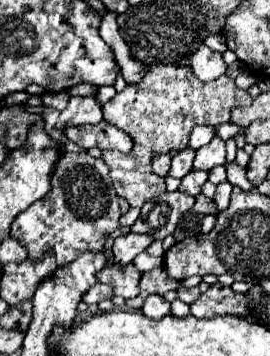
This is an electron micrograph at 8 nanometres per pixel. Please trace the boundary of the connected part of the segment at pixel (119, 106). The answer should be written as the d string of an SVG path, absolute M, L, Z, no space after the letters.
M152 65L148 75L136 83L126 85L122 93L116 93L104 107L104 119L122 131L126 131L134 147L130 153L120 151L104 151L104 161L110 167L110 177L116 193L124 197L130 207L142 207L146 201L156 195L166 193L164 177L152 173L150 157L154 151L182 151L188 147L188 137L196 125L222 125L230 121L232 107L246 107L252 103L252 97L238 89L234 81L226 75L216 81L202 83L190 67L176 65Z

